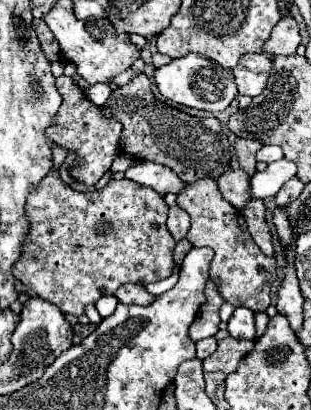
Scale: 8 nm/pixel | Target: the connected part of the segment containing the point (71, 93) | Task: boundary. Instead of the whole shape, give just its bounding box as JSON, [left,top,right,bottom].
[46,75,122,185]

